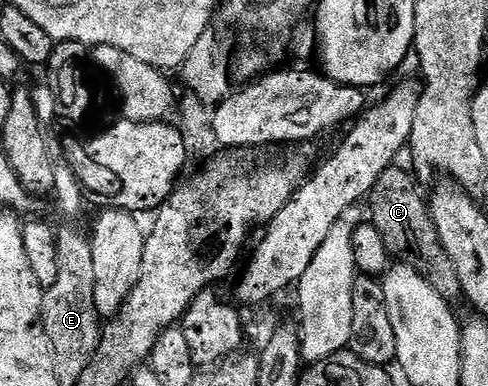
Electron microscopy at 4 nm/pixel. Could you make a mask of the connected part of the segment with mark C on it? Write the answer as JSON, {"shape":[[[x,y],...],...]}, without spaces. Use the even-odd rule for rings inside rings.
{"shape":[[[394,164],[387,167],[371,188],[367,197],[368,221],[372,222],[375,228],[379,228],[379,236],[383,236],[390,255],[413,266],[419,276],[423,276],[427,284],[431,284],[431,288],[439,292],[439,296],[446,300],[460,299],[462,292],[459,272],[455,272],[455,263],[451,256],[447,256],[447,248],[443,248],[439,232],[435,232],[426,195],[423,190],[421,194],[416,180],[407,171],[400,170],[399,166]]]}

